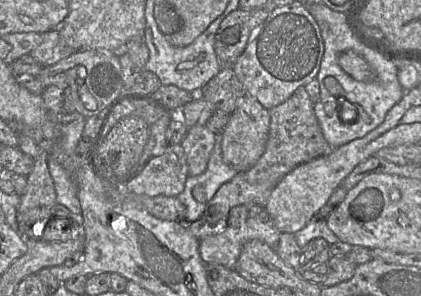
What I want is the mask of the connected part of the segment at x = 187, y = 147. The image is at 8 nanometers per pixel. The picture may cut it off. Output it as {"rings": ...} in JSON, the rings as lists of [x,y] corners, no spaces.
{"rings":[[[206,125],[188,128],[181,146],[186,156],[189,176],[200,175],[206,170],[215,141],[216,134]]]}

